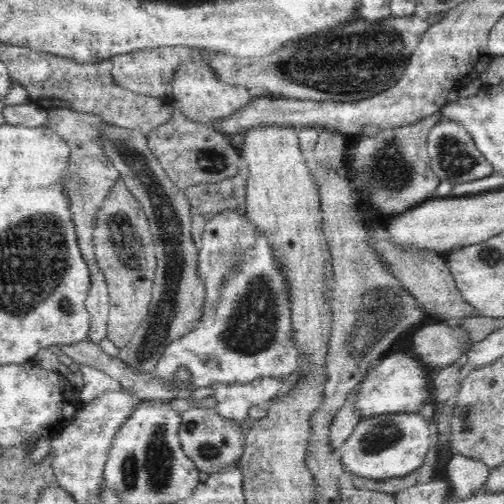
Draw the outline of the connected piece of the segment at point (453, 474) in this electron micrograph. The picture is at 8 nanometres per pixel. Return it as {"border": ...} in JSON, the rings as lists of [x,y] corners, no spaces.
{"border":[[[454,455],[446,464],[445,478],[450,485],[448,499],[464,500],[482,491],[491,470],[481,460]]]}

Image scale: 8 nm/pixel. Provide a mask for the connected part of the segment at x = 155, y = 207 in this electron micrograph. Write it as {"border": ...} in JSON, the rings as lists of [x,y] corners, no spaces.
{"border":[[[108,125],[103,128],[103,151],[145,210],[157,258],[150,310],[134,332],[133,340],[119,350],[117,357],[136,372],[152,372],[166,348],[198,326],[203,312],[205,285],[198,277],[199,250],[192,241],[190,203],[149,149],[146,132]]]}

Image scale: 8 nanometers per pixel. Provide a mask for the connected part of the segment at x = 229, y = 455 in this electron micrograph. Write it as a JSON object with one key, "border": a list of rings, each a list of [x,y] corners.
{"border":[[[208,407],[190,408],[181,415],[179,439],[186,456],[195,462],[195,465],[208,474],[217,473],[223,468],[240,462],[245,447],[246,435],[238,432],[233,420],[226,420],[225,416],[216,414]]]}

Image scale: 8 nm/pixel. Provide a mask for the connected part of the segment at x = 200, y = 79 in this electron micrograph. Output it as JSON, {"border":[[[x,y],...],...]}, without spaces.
{"border":[[[182,64],[172,80],[173,96],[169,103],[175,110],[179,110],[188,120],[202,125],[216,120],[224,120],[238,110],[246,108],[250,103],[249,89],[240,86],[226,86],[214,76],[206,64]]]}

